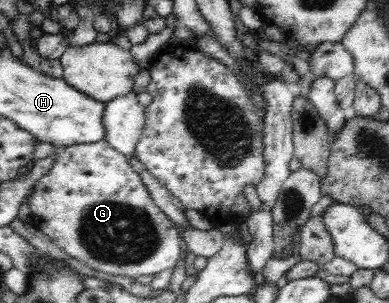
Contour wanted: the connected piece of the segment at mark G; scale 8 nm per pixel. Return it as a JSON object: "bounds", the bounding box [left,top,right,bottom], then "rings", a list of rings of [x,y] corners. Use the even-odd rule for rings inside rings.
{"bounds":[30,140,181,278],"rings":[[[103,140],[95,143],[73,144],[67,147],[56,148],[57,159],[53,167],[34,185],[35,193],[30,199],[32,215],[38,217],[39,230],[41,230],[49,239],[59,246],[69,257],[77,259],[97,271],[105,271],[113,275],[128,275],[137,278],[139,275],[157,275],[161,271],[172,268],[179,261],[181,255],[181,239],[174,229],[172,222],[156,207],[156,203],[152,201],[149,193],[146,191],[145,185],[142,184],[141,177],[135,174],[133,168],[127,164],[127,158],[122,153],[109,146],[109,143]]]}

